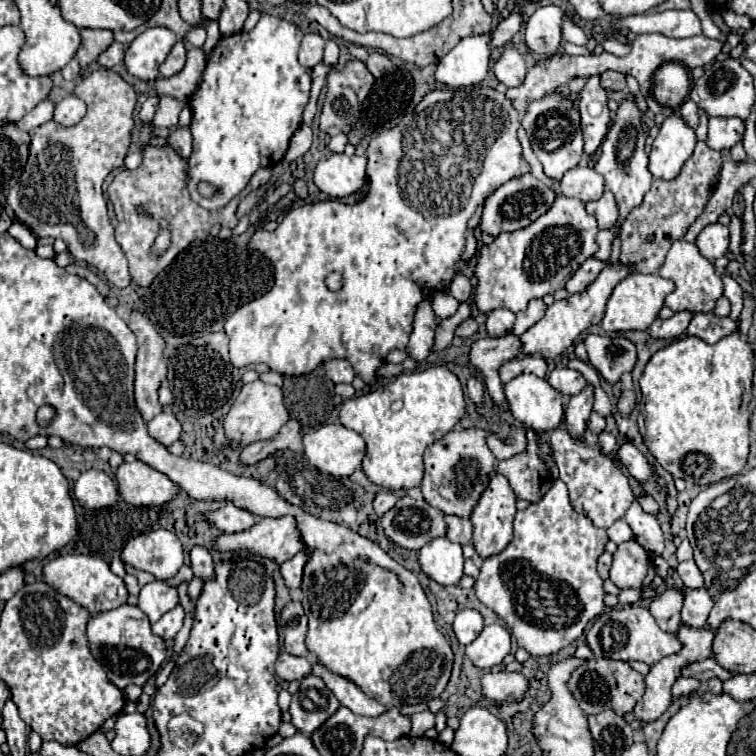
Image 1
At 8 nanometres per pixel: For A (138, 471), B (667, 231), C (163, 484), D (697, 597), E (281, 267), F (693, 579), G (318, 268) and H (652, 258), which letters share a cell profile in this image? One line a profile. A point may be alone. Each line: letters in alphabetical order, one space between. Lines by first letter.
A C
B H
D
E G
F

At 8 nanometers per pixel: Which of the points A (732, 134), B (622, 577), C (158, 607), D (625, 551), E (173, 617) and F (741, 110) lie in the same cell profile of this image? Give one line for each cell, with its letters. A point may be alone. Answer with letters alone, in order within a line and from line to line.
A
B D
C
E
F

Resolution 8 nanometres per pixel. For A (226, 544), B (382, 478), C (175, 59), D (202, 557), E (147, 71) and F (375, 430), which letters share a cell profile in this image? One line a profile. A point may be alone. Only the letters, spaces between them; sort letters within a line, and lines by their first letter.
A
B F
C
D
E

